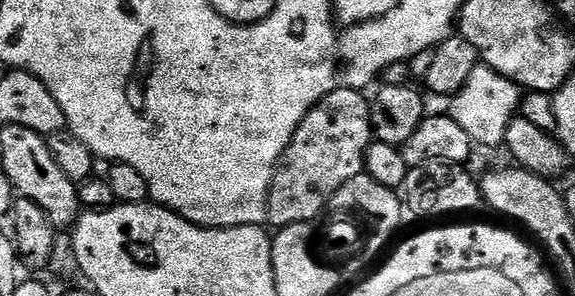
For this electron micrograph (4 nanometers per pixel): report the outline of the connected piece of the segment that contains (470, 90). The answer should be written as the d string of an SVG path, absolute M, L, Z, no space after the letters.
M478 65L474 73L462 85L457 95L451 96L449 107L446 107L447 114L451 115L454 121L458 121L459 127L466 132L477 148L480 147L504 147L504 134L512 119L517 118L520 110L522 88L514 81L502 77L494 69Z

